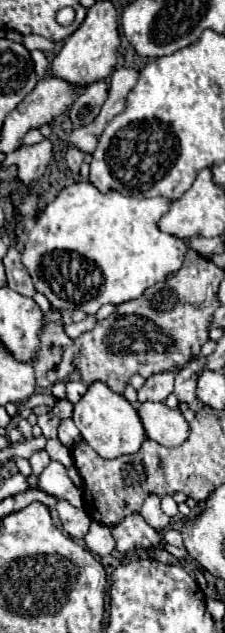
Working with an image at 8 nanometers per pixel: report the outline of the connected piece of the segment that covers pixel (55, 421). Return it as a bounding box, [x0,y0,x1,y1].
[37,412,61,438]

